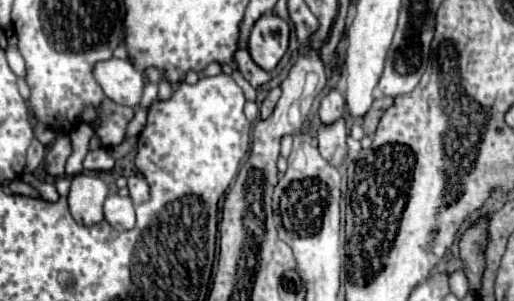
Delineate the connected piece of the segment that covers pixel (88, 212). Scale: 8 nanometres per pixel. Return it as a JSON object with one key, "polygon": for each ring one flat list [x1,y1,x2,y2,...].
{"polygon":[[76,174,70,184,68,206,74,220,82,226,94,226,104,220,102,204,108,196,108,186,98,176]]}

